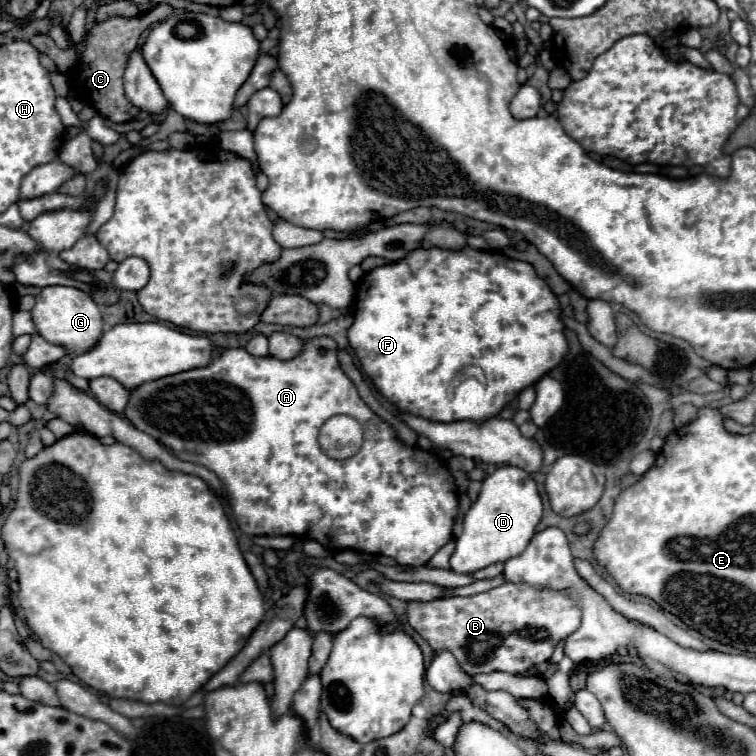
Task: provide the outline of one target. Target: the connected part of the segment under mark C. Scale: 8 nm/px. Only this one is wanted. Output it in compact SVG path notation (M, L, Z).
M159 4L155 10L139 14L135 18L109 18L101 24L93 24L93 30L89 34L89 44L85 48L85 54L81 58L81 66L79 72L71 70L69 76L69 84L71 90L75 94L79 94L81 100L89 102L101 116L109 118L111 122L131 122L139 110L133 108L123 92L123 70L127 66L129 56L133 54L133 50L137 48L137 40L141 36L141 32L145 28L149 28L153 22L161 22L165 20L169 14L173 14L173 6L171 4Z

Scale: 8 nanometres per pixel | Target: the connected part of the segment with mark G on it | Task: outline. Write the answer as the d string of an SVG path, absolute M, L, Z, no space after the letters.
M65 286L43 288L43 292L35 298L31 314L37 326L37 334L41 334L51 344L63 346L71 354L89 352L103 334L103 318L99 306L93 302L91 296L85 296L85 292L77 288L65 288Z

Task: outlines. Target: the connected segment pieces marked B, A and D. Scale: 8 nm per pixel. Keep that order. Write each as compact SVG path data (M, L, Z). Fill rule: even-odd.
M505 582L499 588L473 596L409 602L407 622L433 650L449 648L457 656L461 668L469 674L495 670L519 674L533 664L549 660L559 640L579 628L581 608L565 592Z
M329 336L307 340L303 350L291 360L257 358L243 348L221 350L205 368L179 372L133 388L123 416L171 452L203 454L205 462L197 460L197 464L219 476L235 520L249 536L299 536L315 540L331 552L353 548L363 554L391 556L401 566L423 566L453 538L459 500L449 468L439 456L425 450L421 464L421 448L405 446L395 428L391 424L387 428L387 422L361 400L355 384L341 370L337 344ZM319 348L327 348L327 354L319 354ZM337 414L353 416L365 432L363 448L343 464L327 458L317 442L323 422Z
M517 466L497 468L491 476L487 476L483 480L483 488L479 492L479 498L471 504L469 512L465 514L463 534L455 540L455 552L451 554L451 560L449 560L451 570L457 574L473 574L481 568L495 564L495 562L505 562L513 556L519 556L527 548L527 544L531 542L535 528L541 520L541 514L543 514L543 504L541 504L535 480L525 470L521 470Z

